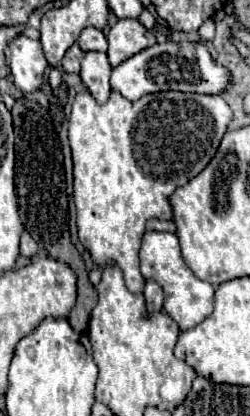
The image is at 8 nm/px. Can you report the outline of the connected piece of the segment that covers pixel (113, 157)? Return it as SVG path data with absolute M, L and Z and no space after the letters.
M87 90L75 96L69 118L69 142L75 164L75 206L79 240L99 266L109 260L117 262L131 292L141 292L145 284L145 278L139 270L139 250L145 234L145 222L151 218L171 220L171 206L167 202L167 196L177 186L187 184L209 164L225 130L229 128L231 118L233 112L227 102L221 96L207 94L183 94L169 90L145 94L137 102L131 102L119 92L111 92L111 98L105 104L97 104L97 100Z

